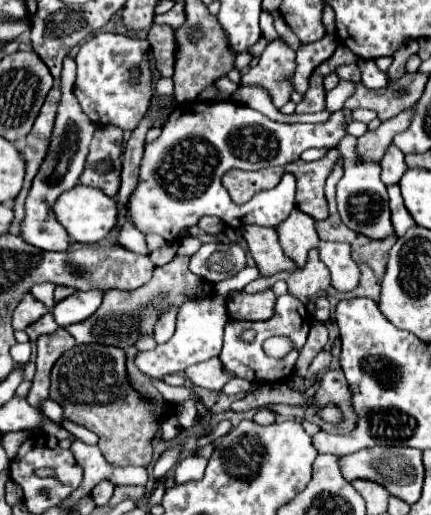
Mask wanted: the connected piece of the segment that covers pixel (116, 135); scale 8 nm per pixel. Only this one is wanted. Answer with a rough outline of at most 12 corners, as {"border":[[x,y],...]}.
{"border":[[99,126],[81,184],[115,196],[123,130]]}

